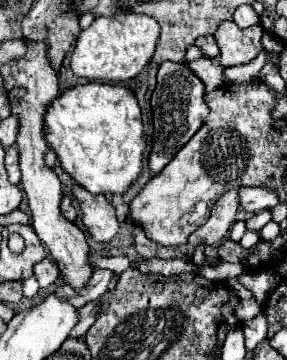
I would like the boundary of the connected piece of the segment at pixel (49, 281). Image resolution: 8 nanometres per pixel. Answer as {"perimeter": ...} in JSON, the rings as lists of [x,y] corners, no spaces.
{"perimeter":[[[44,259],[44,261],[40,261],[38,265],[36,265],[36,269],[34,269],[34,277],[38,279],[38,283],[40,283],[40,289],[48,289],[50,285],[54,285],[56,283],[56,279],[58,279],[58,267],[56,267],[56,263],[52,261],[52,259]]]}

